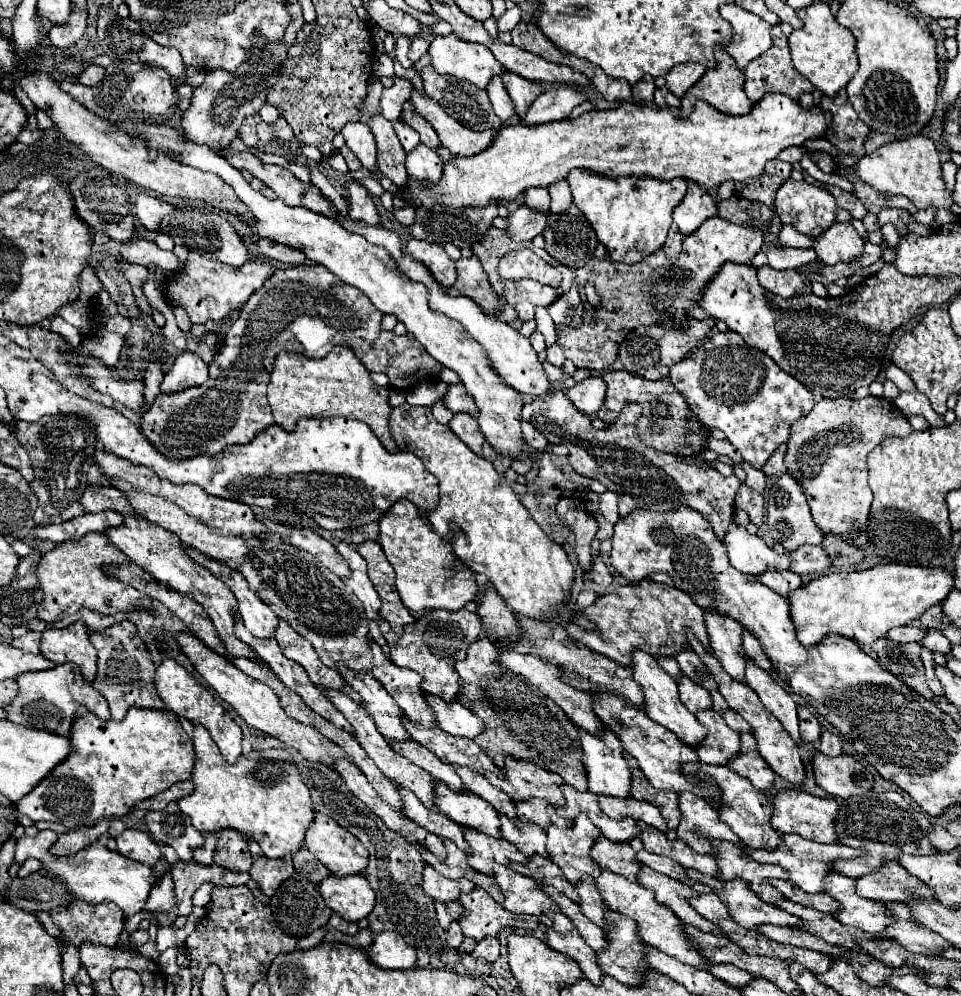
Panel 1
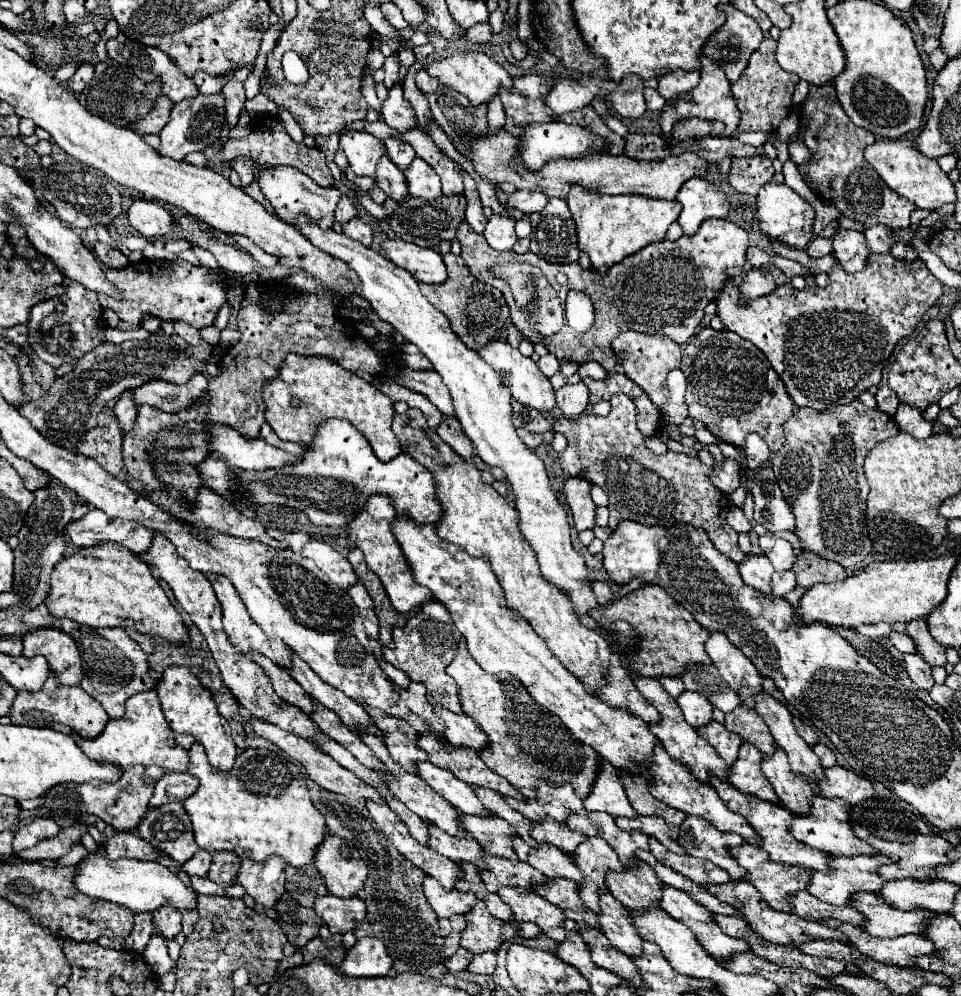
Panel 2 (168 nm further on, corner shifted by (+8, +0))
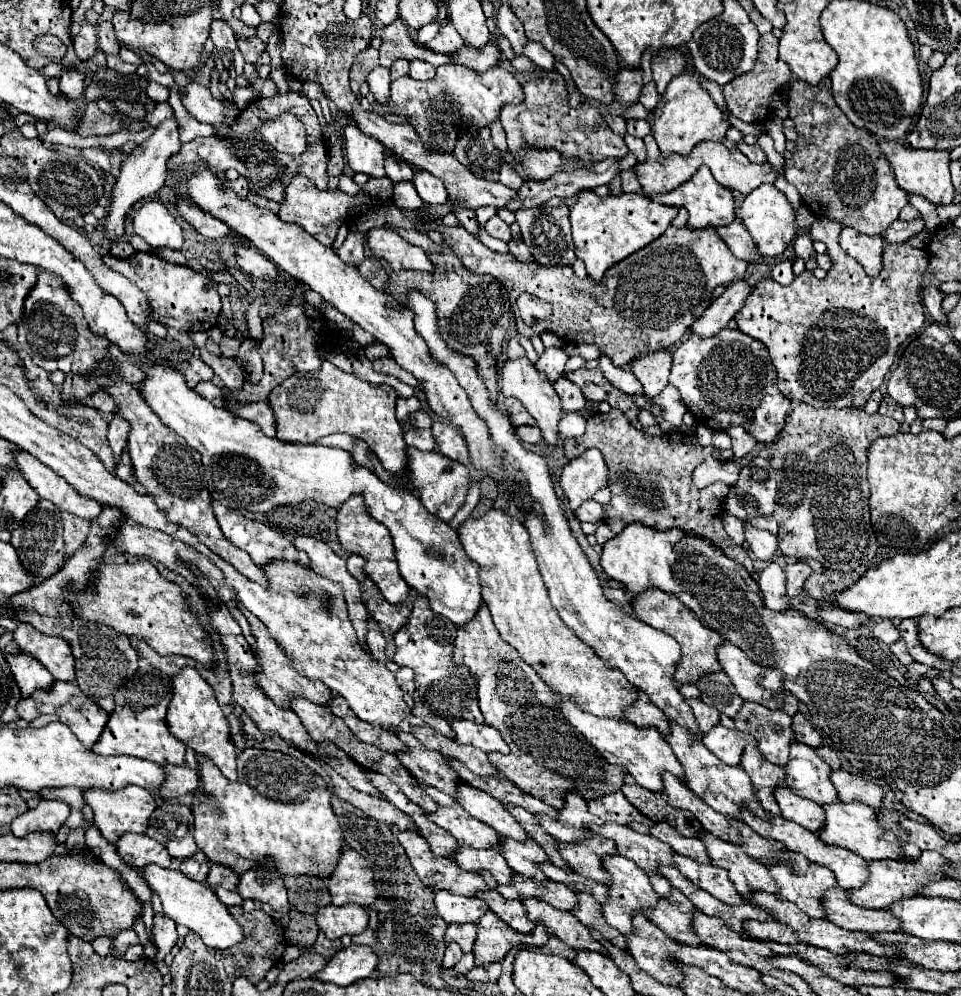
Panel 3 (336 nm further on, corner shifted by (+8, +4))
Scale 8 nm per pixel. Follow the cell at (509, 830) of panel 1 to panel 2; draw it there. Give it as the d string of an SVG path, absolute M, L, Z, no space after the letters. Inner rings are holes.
M513 836L511 842L519 860L531 864L547 878L567 878L577 884L583 882L581 870L571 862L569 856L565 856L563 852L557 852L557 848L545 848L545 844L537 844L537 848L533 848L527 842L523 842L519 836Z

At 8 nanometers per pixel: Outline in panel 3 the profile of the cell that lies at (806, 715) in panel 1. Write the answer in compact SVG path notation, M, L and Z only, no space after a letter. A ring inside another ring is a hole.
M797 712L797 714L793 716L793 730L795 730L797 742L807 744L807 746L811 746L811 748L823 746L821 734L811 726L811 722L809 722L801 712Z

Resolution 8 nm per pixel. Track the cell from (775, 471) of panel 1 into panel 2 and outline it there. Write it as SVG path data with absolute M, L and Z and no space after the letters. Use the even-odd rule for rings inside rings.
M749 434L747 440L745 440L745 456L747 456L747 466L751 470L755 468L761 468L769 462L771 458L771 450L769 446L761 440L761 436L757 434Z

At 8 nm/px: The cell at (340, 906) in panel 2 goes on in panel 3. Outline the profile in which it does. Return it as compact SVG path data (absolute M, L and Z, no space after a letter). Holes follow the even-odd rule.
M325 906L317 912L317 924L329 940L337 940L345 934L361 934L367 928L367 910L363 906Z

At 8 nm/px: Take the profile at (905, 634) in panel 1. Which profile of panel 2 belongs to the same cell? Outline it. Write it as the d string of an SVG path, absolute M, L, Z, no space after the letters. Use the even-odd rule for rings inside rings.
M869 624L869 626L861 626L861 628L855 628L857 632L861 632L863 636L877 636L877 638L887 638L889 632L893 632L893 626L889 624Z

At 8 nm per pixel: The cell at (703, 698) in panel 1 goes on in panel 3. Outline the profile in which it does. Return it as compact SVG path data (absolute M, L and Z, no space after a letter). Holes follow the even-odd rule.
M687 700L687 704L693 708L693 714L695 714L695 718L697 718L699 728L701 728L703 734L709 732L713 726L719 724L719 716L721 716L721 714L719 714L713 706L707 706L707 704L701 702L701 700Z

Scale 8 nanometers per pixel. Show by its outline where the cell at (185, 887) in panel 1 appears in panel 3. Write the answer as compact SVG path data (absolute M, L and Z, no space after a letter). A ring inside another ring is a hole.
M155 914L153 928L151 928L151 936L153 936L153 944L157 948L155 962L161 962L171 952L171 948L177 942L175 922L171 918L167 918L165 914Z

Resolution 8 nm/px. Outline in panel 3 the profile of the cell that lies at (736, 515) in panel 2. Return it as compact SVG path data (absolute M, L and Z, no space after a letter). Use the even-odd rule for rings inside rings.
M723 514L723 528L727 532L727 536L735 542L735 544L743 544L745 542L745 536L743 536L743 522L731 514Z

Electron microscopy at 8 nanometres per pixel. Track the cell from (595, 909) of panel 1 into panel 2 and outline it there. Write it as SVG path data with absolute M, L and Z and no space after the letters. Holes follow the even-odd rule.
M607 888L599 892L599 912L597 912L599 930L609 938L613 948L625 952L627 956L641 954L641 936L637 934L627 910L619 900L611 896Z

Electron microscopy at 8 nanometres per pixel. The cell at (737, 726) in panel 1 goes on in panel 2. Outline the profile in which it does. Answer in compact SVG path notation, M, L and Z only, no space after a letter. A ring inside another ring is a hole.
M737 706L725 716L725 728L751 742L763 754L773 754L773 736L755 710L747 706Z

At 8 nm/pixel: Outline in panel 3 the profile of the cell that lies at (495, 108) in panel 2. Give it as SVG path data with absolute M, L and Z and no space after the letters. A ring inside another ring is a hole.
M497 120L497 122L493 122L489 128L491 128L493 144L495 144L501 152L507 152L507 142L505 142L505 132L503 132L503 128L501 128L501 122Z

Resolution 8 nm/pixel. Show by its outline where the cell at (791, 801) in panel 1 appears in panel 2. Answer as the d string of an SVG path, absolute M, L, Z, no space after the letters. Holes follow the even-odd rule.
M813 796L811 810L809 814L793 814L793 824L791 824L791 834L821 852L833 854L833 856L853 856L853 854L875 854L875 850L859 840L851 826L849 826L849 804L839 800L839 798L825 798L825 796Z

